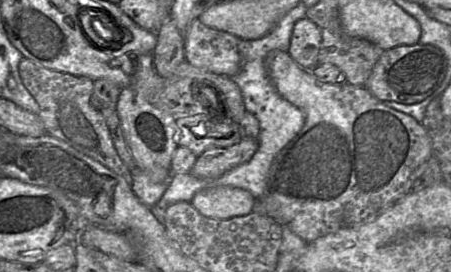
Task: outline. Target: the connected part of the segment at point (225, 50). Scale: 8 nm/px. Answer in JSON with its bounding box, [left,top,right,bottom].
[184,19,241,77]

